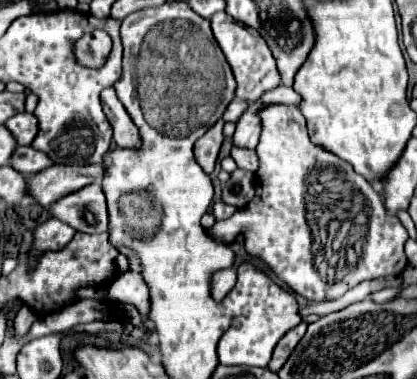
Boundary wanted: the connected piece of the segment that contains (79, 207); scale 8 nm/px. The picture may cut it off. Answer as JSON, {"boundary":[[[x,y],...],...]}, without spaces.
{"boundary":[[[100,183],[86,185],[48,207],[50,215],[72,225],[80,233],[104,233],[108,229],[106,199]]]}

